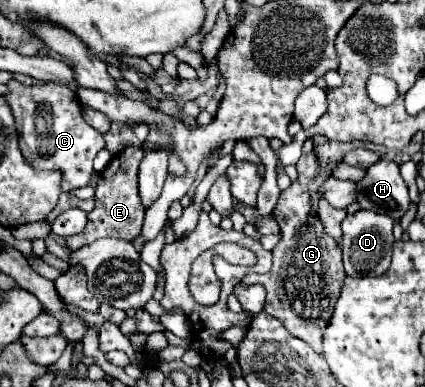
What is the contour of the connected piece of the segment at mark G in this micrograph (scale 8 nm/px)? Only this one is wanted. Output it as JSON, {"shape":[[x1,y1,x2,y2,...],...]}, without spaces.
{"shape":[[302,156,296,164,296,170,296,182,280,192,278,204,272,212,282,234,282,240,272,250,274,266,268,274,244,276,242,284,262,284,268,292,264,312,278,318,292,336,308,342,316,352,322,352,322,332,332,318,346,272,342,266,342,250,338,242,324,232,324,226,312,208,310,182,318,170,316,156]]}

